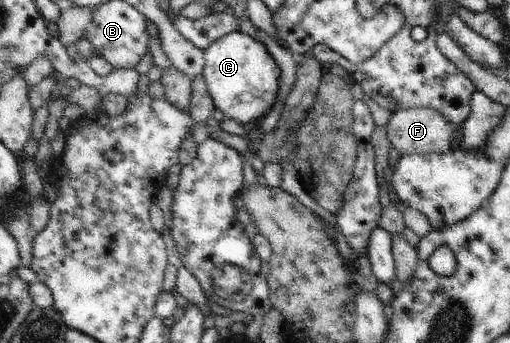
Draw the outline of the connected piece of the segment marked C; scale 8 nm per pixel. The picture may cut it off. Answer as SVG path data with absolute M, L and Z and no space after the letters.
M238 30L218 38L204 50L202 77L215 108L223 112L225 118L239 121L244 126L251 121L260 123L273 109L281 71L263 43Z

